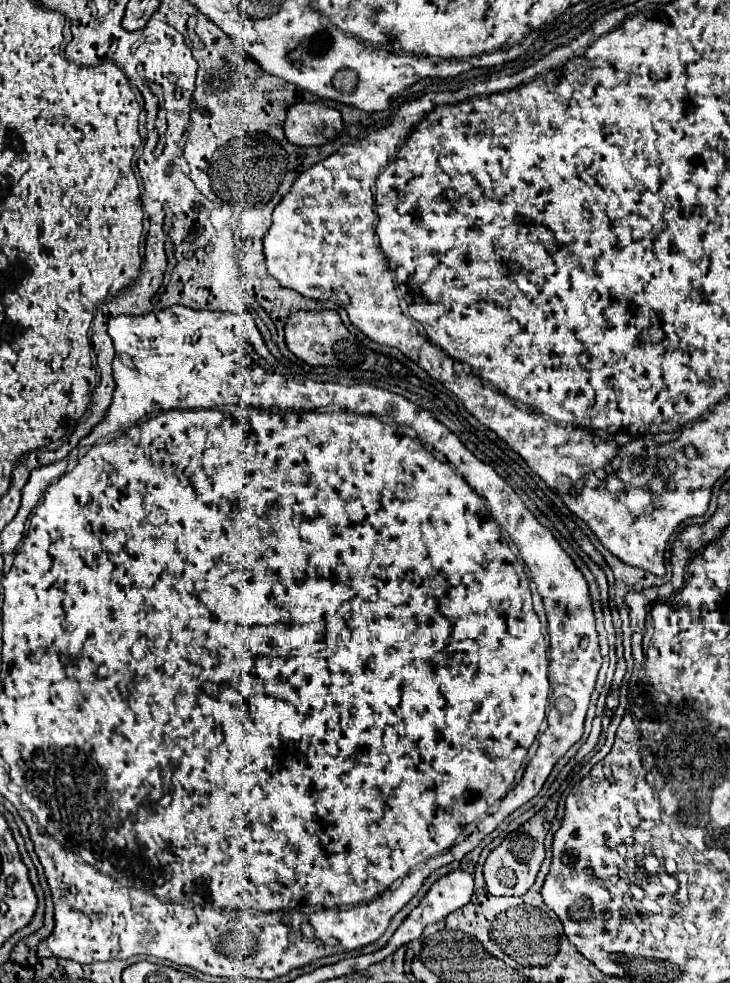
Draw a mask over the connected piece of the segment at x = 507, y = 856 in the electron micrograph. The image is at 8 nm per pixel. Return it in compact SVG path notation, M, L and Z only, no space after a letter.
M556 792L550 796L546 806L534 814L526 824L522 824L516 832L508 834L500 846L496 846L484 864L484 880L486 880L486 890L492 896L524 896L528 888L534 884L536 874L540 870L540 864L544 860L544 836L548 834L552 820L556 816L556 806L558 806L560 794Z

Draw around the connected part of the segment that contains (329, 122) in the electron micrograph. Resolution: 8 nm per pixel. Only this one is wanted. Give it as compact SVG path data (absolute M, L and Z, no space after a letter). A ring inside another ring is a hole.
M300 102L288 108L284 132L296 146L322 146L340 136L342 116L326 104Z

